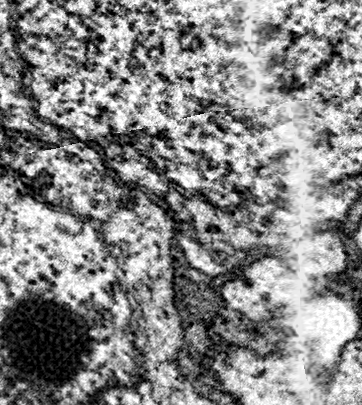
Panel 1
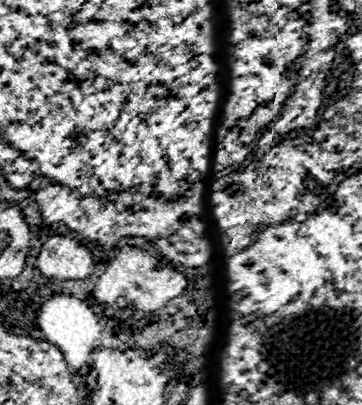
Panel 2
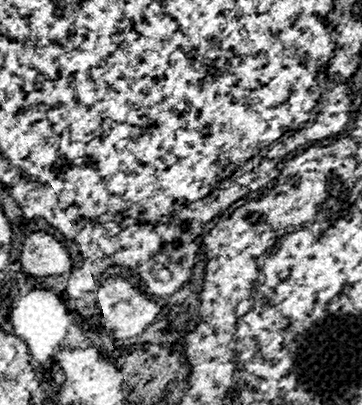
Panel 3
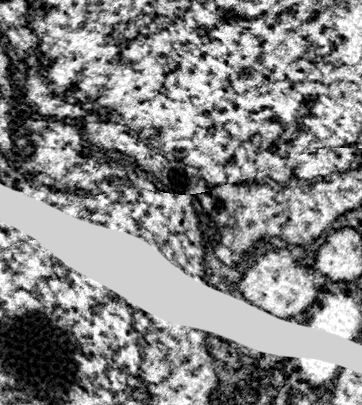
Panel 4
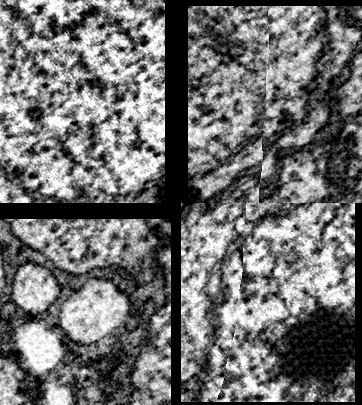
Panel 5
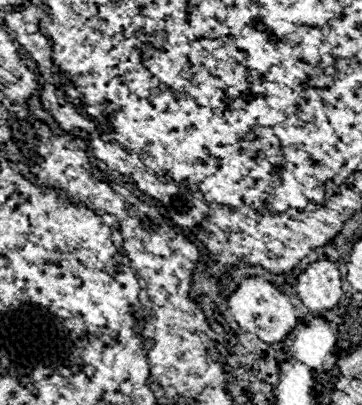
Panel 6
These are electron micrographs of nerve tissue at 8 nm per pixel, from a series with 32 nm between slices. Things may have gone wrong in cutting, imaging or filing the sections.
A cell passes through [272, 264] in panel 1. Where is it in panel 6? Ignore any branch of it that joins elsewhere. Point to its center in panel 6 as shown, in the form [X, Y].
[260, 308]

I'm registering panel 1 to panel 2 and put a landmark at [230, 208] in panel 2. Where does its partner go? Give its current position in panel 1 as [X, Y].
[128, 222]

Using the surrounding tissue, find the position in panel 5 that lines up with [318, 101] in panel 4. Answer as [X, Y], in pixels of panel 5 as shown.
[27, 116]

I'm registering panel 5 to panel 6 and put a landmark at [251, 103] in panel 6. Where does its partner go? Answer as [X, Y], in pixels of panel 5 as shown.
[95, 91]

